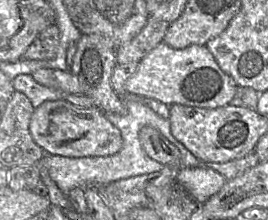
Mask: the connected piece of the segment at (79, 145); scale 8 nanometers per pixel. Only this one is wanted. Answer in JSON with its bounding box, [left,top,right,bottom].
[29,99,122,158]

